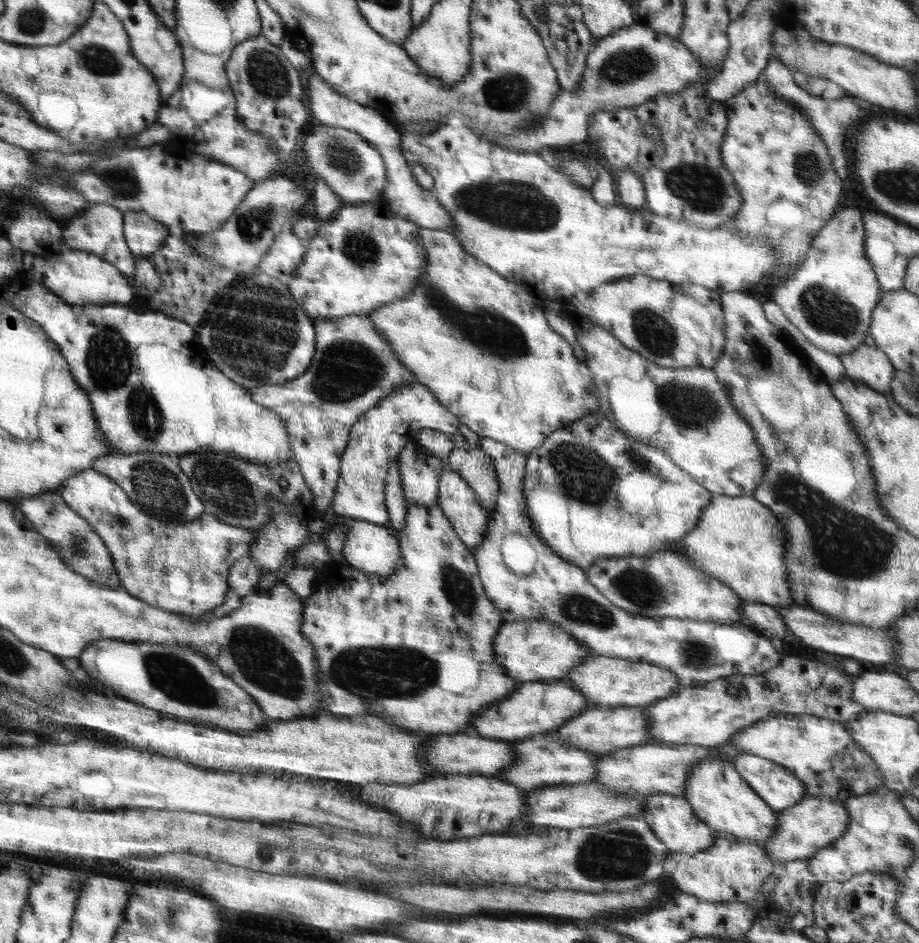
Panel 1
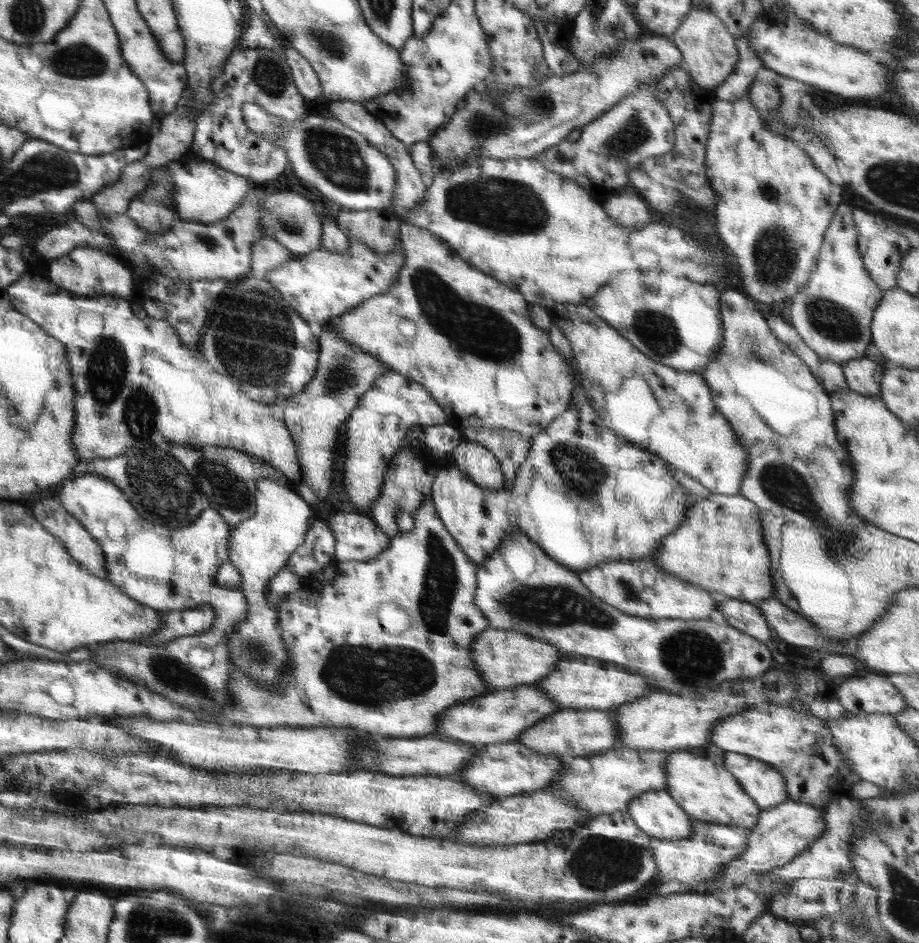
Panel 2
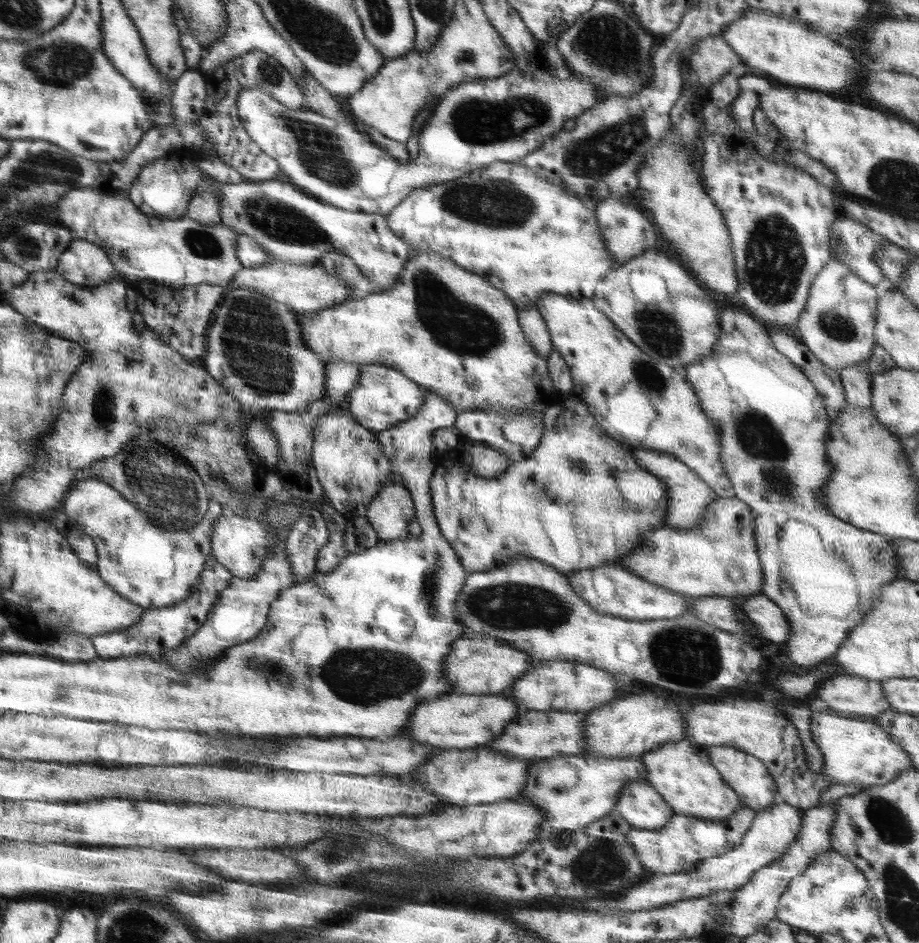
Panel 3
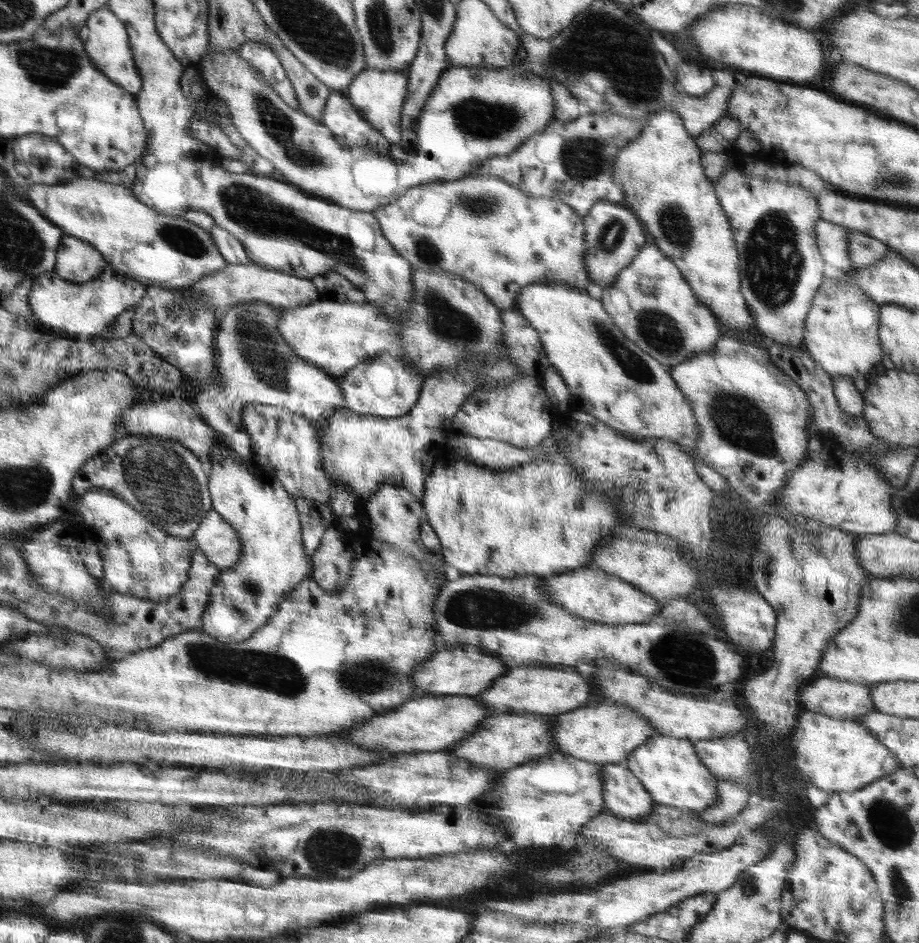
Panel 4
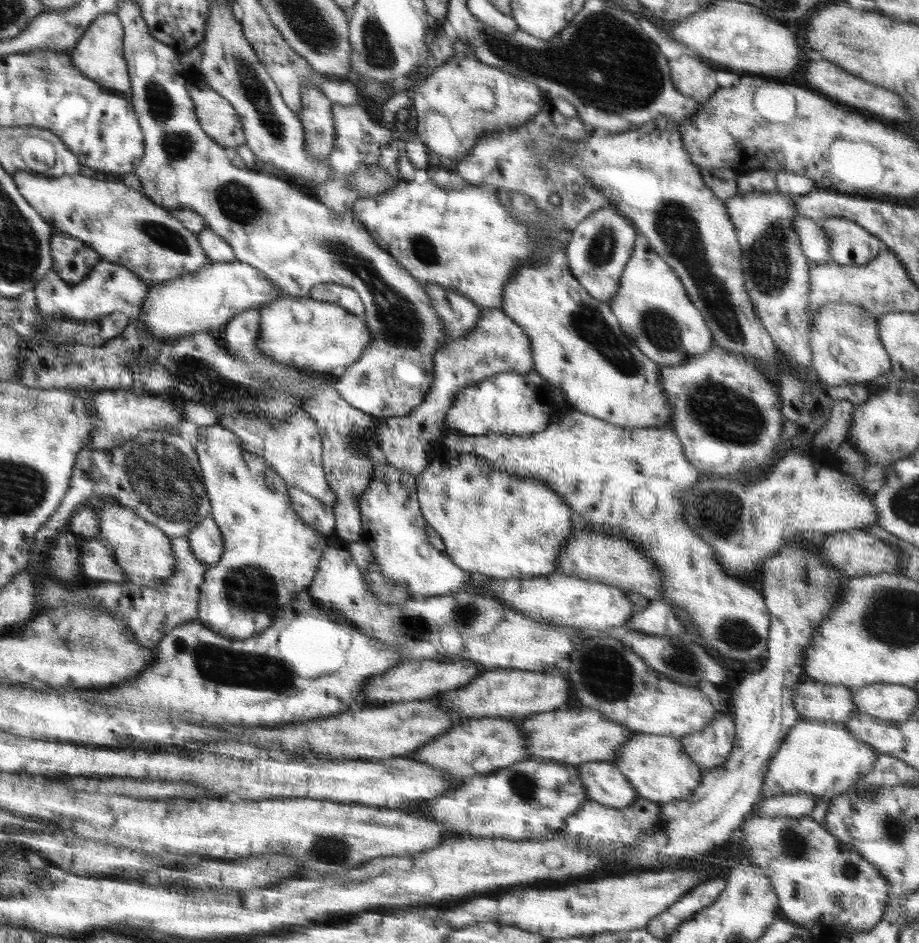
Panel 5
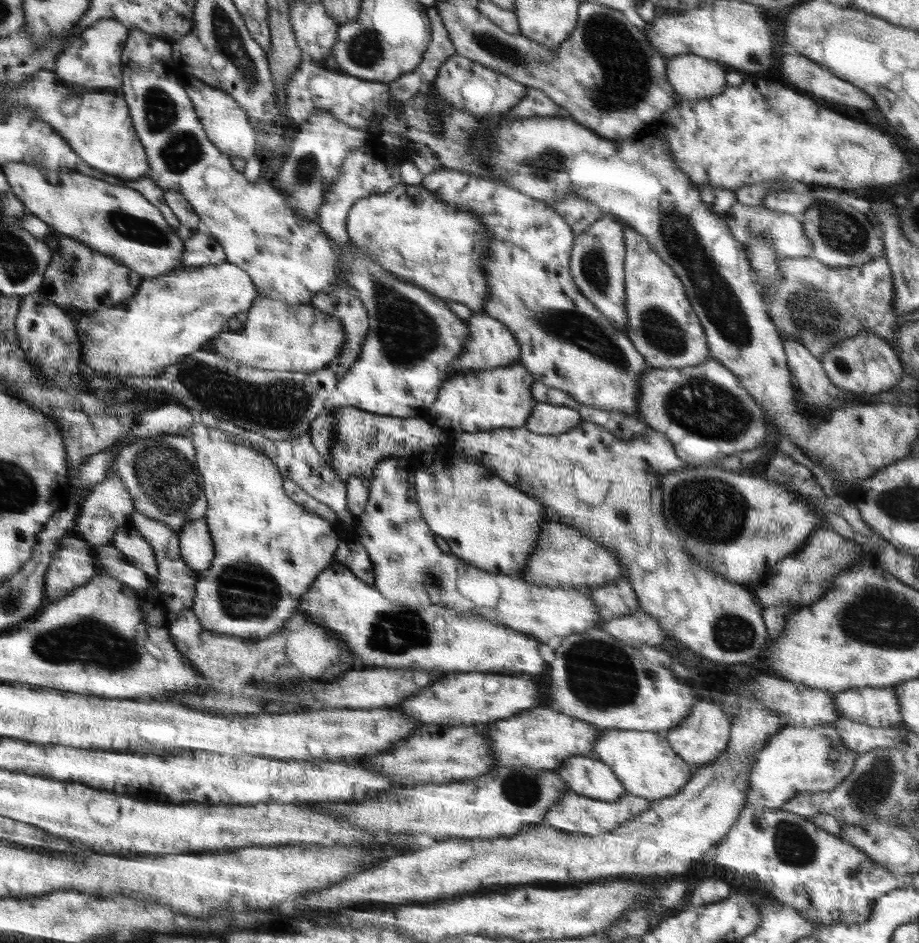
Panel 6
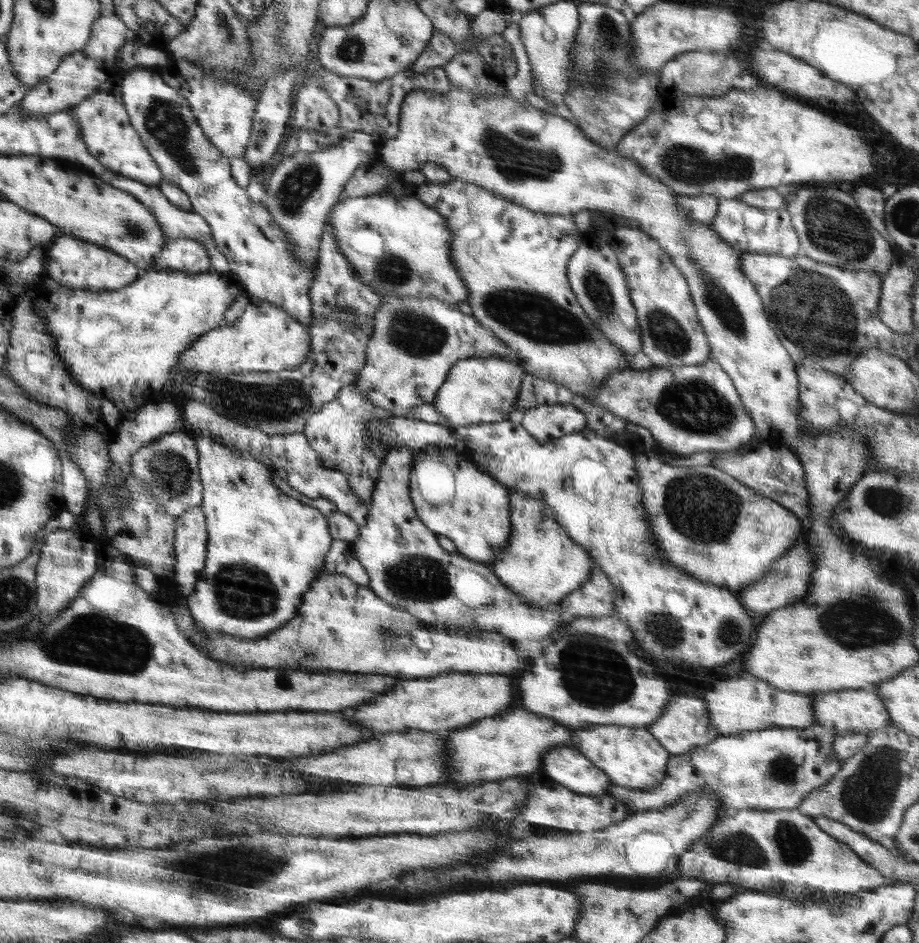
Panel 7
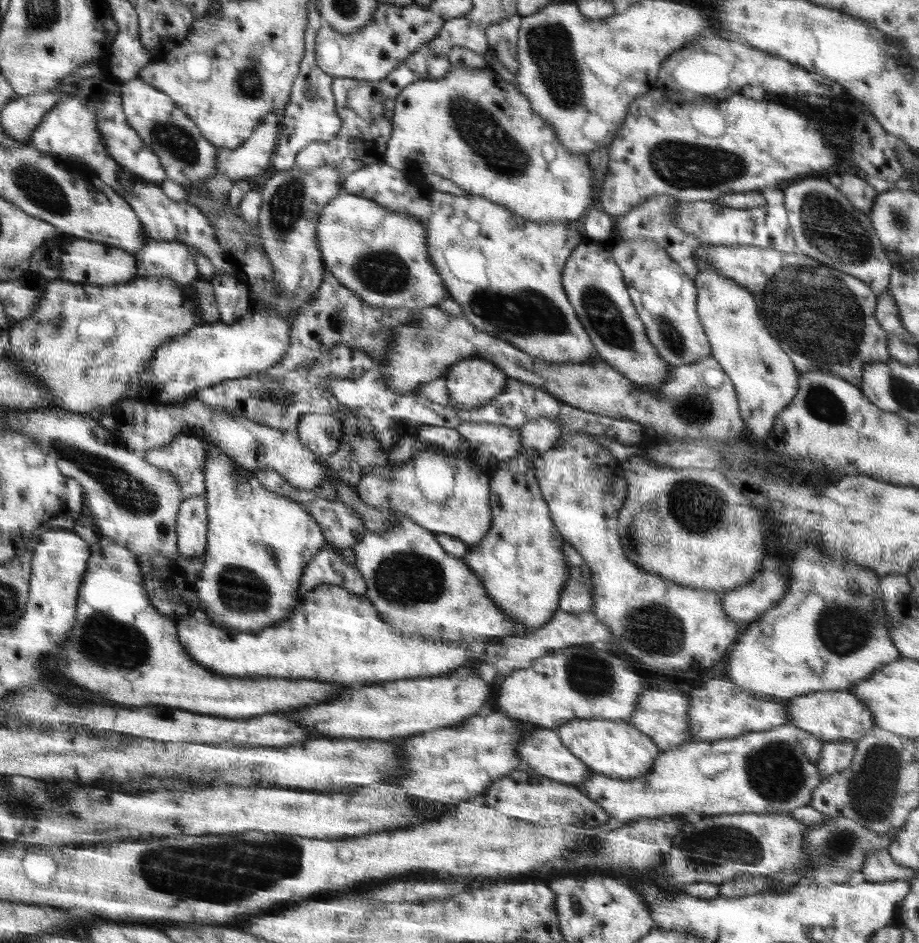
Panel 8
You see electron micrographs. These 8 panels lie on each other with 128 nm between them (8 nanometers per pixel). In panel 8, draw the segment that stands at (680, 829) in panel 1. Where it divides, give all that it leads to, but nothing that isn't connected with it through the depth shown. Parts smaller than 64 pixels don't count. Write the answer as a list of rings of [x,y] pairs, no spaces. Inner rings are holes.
[[[534,727],[520,740],[516,751],[532,770],[561,784],[582,785],[594,773],[564,746],[555,729]]]

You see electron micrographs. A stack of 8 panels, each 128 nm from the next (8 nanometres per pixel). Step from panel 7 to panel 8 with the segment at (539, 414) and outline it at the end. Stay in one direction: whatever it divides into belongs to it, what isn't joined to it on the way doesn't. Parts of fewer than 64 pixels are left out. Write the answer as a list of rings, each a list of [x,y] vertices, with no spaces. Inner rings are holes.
[[[540,416],[519,430],[522,452],[501,464],[490,479],[492,522],[484,540],[464,556],[466,565],[482,580],[492,601],[525,630],[540,628],[559,609],[560,590],[569,580],[568,563],[562,548],[562,535],[542,498],[533,460],[538,453],[558,444],[561,427],[556,417]]]

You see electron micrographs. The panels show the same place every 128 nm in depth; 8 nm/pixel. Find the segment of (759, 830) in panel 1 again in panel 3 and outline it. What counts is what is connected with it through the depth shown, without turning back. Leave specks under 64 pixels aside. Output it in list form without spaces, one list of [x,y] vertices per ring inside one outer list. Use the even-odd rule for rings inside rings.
[[[685,738],[654,748],[641,756],[647,774],[646,782],[663,797],[675,814],[720,821],[735,816],[745,807],[739,795],[710,763],[708,751],[701,744]]]

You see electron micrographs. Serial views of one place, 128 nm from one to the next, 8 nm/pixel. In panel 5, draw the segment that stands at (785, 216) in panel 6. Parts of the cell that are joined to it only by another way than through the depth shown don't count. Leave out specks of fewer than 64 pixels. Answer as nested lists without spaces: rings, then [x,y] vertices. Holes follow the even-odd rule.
[[[798,216],[792,220],[796,227],[796,235],[800,239],[800,247],[804,255],[811,261],[819,264],[830,262],[830,245],[828,245],[828,233],[820,225],[820,220]]]

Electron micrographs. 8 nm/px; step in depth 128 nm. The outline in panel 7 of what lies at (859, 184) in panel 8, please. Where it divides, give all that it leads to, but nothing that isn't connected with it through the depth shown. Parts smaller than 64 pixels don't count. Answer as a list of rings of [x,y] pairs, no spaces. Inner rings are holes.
[[[868,184],[856,186],[852,196],[871,226],[886,238],[890,246],[893,246],[892,237],[888,235],[886,223],[884,223],[884,196]]]

